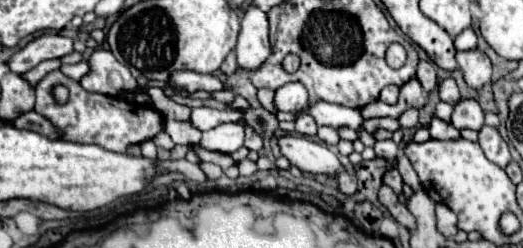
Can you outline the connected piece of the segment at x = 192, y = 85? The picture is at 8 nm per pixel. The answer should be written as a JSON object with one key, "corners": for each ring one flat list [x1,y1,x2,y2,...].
{"corners":[[179,70,179,72,171,72,167,86,179,92,187,92,193,94,197,90,223,90,223,82,217,80,211,74,199,74,199,72,191,72,191,70]]}

